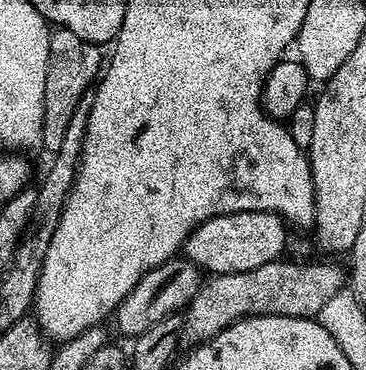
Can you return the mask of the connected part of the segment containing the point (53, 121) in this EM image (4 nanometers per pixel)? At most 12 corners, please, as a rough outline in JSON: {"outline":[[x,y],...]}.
{"outline":[[55,27],[44,78],[41,147],[68,122],[104,68],[104,52]]}

